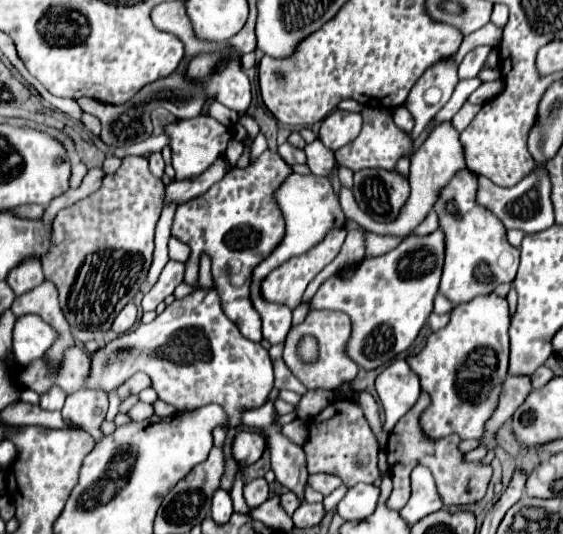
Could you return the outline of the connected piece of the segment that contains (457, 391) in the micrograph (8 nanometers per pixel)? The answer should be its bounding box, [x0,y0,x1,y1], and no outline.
[407,293,509,439]

